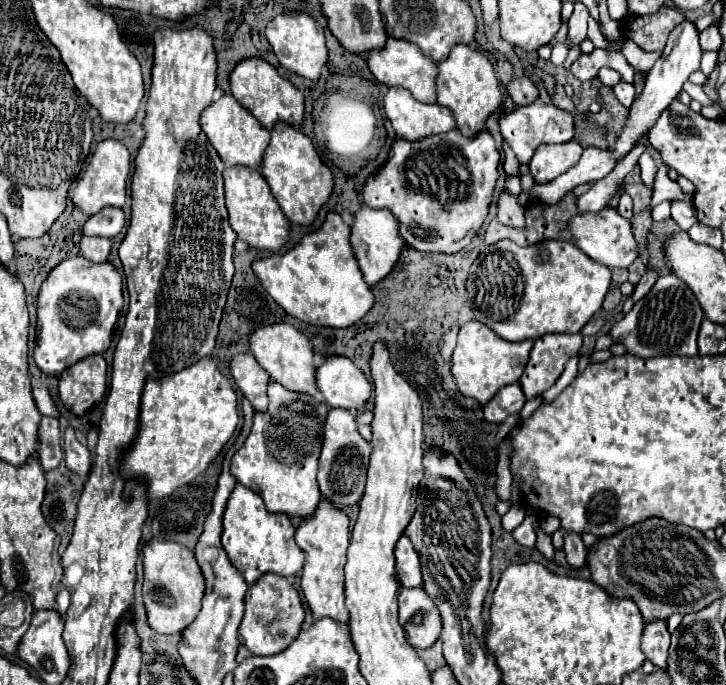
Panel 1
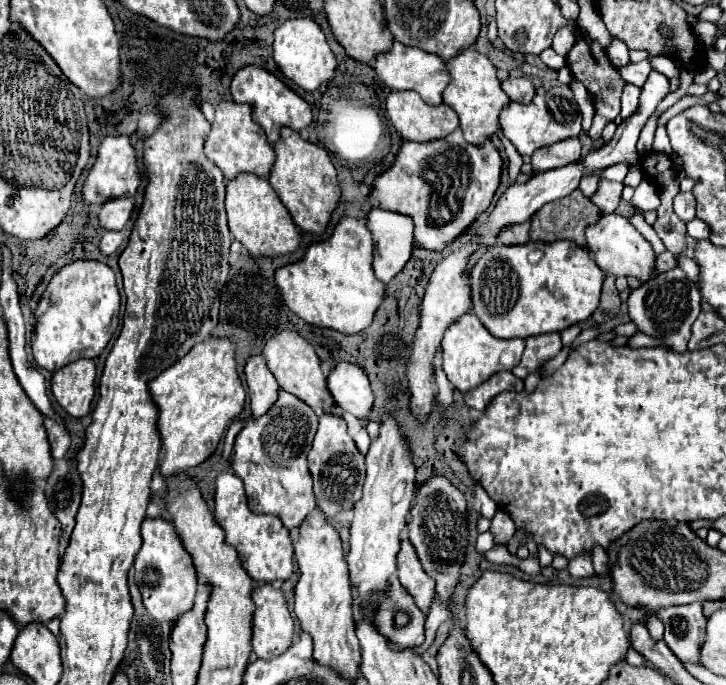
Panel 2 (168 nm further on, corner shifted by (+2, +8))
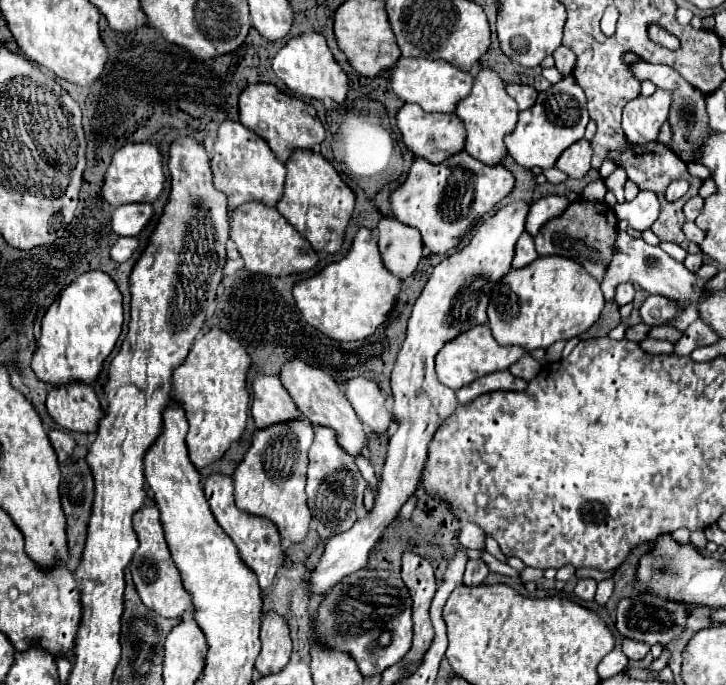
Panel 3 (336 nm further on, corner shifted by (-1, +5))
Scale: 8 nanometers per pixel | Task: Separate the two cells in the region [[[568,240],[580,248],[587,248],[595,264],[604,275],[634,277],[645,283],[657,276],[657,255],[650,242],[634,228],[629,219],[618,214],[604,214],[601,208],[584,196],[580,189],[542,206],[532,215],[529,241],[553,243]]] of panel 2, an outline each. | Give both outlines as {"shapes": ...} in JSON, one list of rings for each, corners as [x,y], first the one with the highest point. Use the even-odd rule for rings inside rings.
{"shapes":[[[[576,189],[572,194],[542,206],[538,212],[532,215],[529,241],[553,243],[568,240],[571,243],[577,244],[580,248],[589,249],[585,230],[589,226],[598,223],[602,214],[601,208],[593,204],[589,197],[584,196],[580,189]]],[[[602,214],[600,221],[586,228],[585,237],[595,264],[604,275],[634,277],[645,283],[657,276],[657,255],[650,242],[634,228],[629,219],[618,214]]]]}

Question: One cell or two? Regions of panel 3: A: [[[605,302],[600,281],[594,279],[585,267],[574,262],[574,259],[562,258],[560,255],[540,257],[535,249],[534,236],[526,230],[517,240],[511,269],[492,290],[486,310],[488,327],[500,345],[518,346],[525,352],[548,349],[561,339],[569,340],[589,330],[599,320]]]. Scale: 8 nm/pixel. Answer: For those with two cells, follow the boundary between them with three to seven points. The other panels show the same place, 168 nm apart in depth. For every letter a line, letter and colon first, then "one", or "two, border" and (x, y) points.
A: two, border (539, 256), (527, 265), (511, 266)

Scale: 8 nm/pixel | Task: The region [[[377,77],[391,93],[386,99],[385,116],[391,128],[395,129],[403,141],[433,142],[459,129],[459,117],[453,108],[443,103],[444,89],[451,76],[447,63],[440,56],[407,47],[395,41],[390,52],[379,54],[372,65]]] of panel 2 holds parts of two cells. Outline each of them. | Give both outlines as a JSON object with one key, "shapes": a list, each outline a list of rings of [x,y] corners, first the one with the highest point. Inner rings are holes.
{"shapes":[[[[395,41],[390,52],[379,54],[372,65],[377,77],[391,91],[413,91],[421,96],[426,104],[443,104],[444,89],[448,87],[451,76],[447,63],[440,56],[424,52],[418,48],[407,47]]],[[[391,91],[387,97],[384,114],[389,124],[390,116],[390,120],[394,124],[391,128],[397,131],[403,141],[433,142],[433,140],[446,138],[456,129],[459,129],[458,114],[446,103],[431,106],[431,104],[426,104],[417,92],[413,91]]]]}

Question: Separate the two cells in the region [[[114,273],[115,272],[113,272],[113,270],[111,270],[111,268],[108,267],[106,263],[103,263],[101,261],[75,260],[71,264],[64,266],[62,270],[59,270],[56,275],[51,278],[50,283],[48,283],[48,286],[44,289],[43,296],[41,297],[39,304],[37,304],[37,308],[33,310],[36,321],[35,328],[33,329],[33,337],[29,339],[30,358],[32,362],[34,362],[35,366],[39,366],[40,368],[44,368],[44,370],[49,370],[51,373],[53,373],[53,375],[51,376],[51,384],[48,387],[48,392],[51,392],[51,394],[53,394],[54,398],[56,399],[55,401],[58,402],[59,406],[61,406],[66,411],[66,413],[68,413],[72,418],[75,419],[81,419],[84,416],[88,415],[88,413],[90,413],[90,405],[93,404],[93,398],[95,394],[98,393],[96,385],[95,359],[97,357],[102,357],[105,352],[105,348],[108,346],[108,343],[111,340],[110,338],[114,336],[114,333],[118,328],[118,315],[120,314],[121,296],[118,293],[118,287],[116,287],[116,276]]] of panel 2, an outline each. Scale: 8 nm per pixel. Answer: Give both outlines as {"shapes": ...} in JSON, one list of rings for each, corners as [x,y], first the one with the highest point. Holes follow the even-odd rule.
{"shapes":[[[[75,260],[71,264],[67,264],[66,266],[64,266],[62,270],[59,270],[56,275],[51,278],[50,283],[48,283],[48,286],[44,289],[43,296],[41,297],[39,304],[37,304],[37,308],[33,310],[36,321],[35,328],[33,329],[33,337],[29,339],[29,354],[35,366],[44,368],[44,370],[49,370],[51,373],[56,373],[56,371],[61,370],[67,364],[71,364],[71,362],[77,362],[77,360],[80,360],[82,358],[87,358],[95,361],[97,357],[102,357],[105,352],[105,348],[108,346],[108,343],[111,340],[110,338],[114,336],[114,333],[118,328],[119,322],[118,315],[120,314],[121,296],[118,293],[118,287],[116,287],[116,276],[114,273],[115,272],[113,272],[113,270],[111,270],[111,268],[108,267],[106,263],[103,263],[101,261]]],[[[82,358],[67,364],[51,376],[48,392],[66,413],[81,419],[90,413],[97,391],[95,361]]]]}

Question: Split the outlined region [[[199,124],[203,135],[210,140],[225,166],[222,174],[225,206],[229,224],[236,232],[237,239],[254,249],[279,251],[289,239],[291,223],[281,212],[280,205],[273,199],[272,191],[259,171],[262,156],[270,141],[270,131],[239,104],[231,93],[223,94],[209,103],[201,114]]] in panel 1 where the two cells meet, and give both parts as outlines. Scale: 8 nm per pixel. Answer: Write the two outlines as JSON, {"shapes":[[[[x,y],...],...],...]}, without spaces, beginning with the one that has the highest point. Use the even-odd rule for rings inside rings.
{"shapes":[[[[231,93],[223,94],[220,98],[209,103],[199,121],[203,135],[212,143],[212,147],[220,155],[225,167],[244,165],[259,169],[265,148],[270,141],[270,131],[264,128],[258,119],[246,110]]],[[[244,165],[229,166],[225,167],[222,176],[229,224],[237,239],[258,250],[277,252],[282,249],[289,239],[291,223],[273,199],[272,191],[259,169]]]]}

